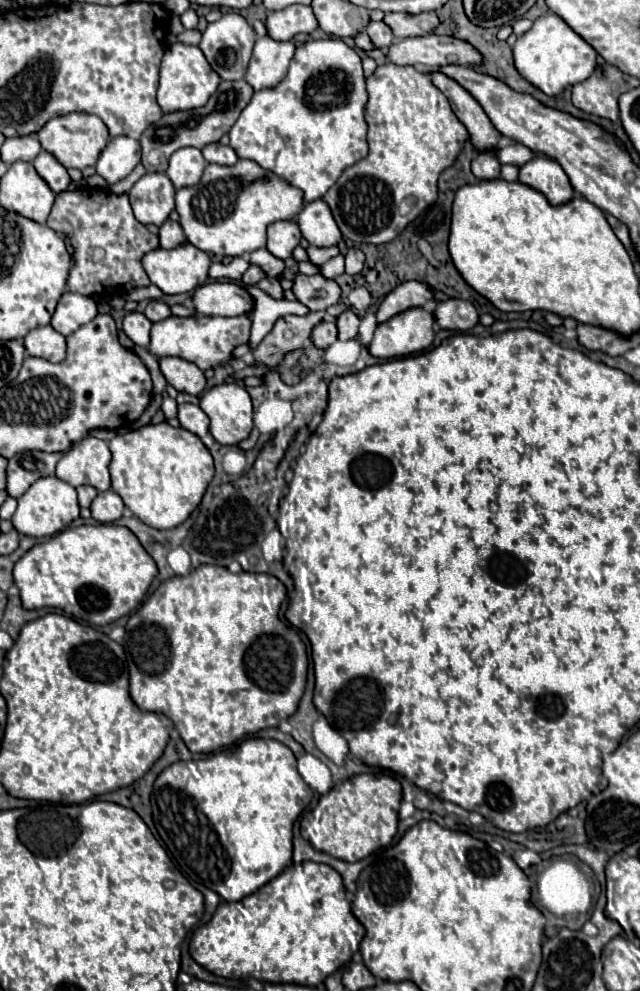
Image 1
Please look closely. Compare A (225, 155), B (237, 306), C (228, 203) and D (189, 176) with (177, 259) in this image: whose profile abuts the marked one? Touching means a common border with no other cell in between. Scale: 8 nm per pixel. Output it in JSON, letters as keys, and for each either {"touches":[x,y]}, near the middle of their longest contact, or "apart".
{"A":"apart","B":{"touches":[201,284]},"C":{"touches":[200,248]},"D":"apart"}

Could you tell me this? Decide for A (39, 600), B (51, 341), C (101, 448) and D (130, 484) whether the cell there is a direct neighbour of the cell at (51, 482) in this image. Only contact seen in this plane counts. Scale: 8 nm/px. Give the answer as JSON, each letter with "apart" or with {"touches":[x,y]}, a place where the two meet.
{"A":{"touches":[54,534]},"B":"apart","C":{"touches":[64,480]},"D":"apart"}

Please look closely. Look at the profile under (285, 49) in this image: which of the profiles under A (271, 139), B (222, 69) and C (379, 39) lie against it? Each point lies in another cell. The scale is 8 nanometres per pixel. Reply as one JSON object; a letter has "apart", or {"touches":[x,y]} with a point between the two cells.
{"A":{"touches":[284,76]},"B":{"touches":[250,57]},"C":"apart"}

